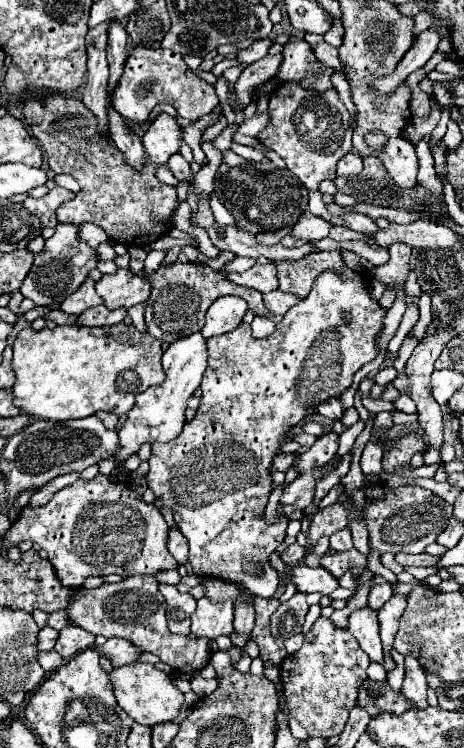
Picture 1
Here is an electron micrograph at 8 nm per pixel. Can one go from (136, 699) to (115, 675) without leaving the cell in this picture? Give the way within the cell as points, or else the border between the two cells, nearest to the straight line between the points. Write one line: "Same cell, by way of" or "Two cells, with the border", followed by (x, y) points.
Same cell, by way of (126, 686)

